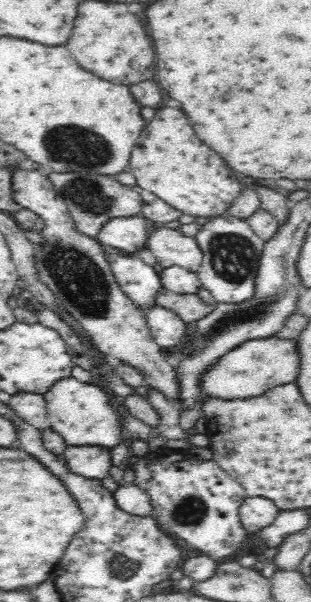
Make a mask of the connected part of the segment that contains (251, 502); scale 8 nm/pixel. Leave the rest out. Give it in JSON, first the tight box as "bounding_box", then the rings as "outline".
{"bounding_box":[238,496,279,535],"outline":[[[257,496],[245,498],[245,501],[239,506],[238,516],[241,527],[250,535],[271,525],[279,512],[273,502]]]}

